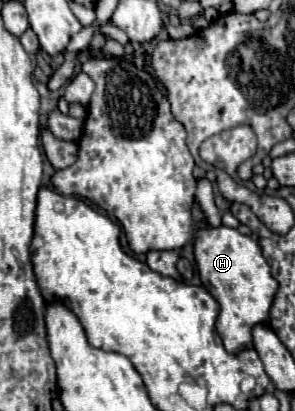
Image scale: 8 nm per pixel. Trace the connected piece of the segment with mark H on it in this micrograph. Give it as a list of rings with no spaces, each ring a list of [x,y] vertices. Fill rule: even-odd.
[[[208,226],[206,230],[196,232],[194,258],[202,286],[210,288],[210,294],[220,304],[216,328],[222,336],[226,350],[230,354],[238,354],[242,350],[254,348],[252,328],[256,324],[266,324],[270,320],[270,306],[278,290],[278,282],[270,274],[270,264],[264,260],[258,242],[226,226]]]

